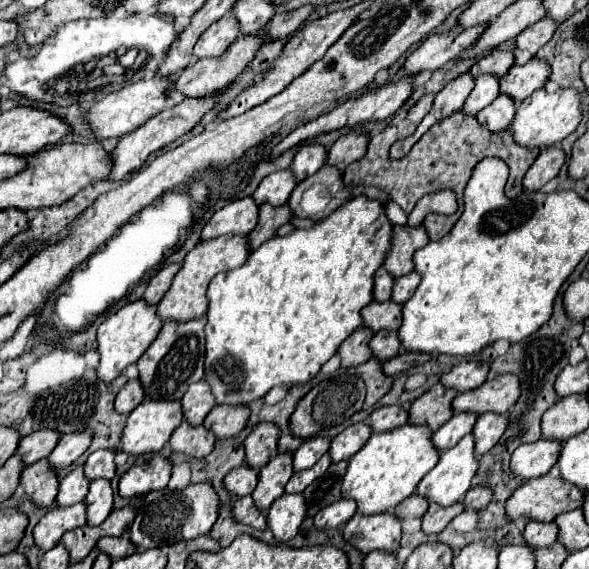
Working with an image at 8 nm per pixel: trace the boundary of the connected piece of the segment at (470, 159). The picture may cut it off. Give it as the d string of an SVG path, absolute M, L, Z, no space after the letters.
M461 112L433 124L423 134L423 138L413 146L413 150L403 160L397 160L397 162L391 162L389 158L383 160L381 156L375 156L373 154L373 138L371 138L365 156L361 160L349 164L347 170L343 172L343 182L347 186L363 184L363 186L381 188L391 196L393 202L397 202L403 208L405 214L411 214L417 200L425 194L431 194L431 192L439 192L439 190L449 188L455 192L457 202L459 202L459 198L463 196L463 188L471 176L473 166L487 156L499 156L499 158L507 160L507 166L509 166L507 198L519 196L521 194L521 180L523 180L527 168L535 162L537 152L521 148L519 144L513 144L511 132L503 130L501 134L493 134L487 128L479 126L475 118L465 118Z

